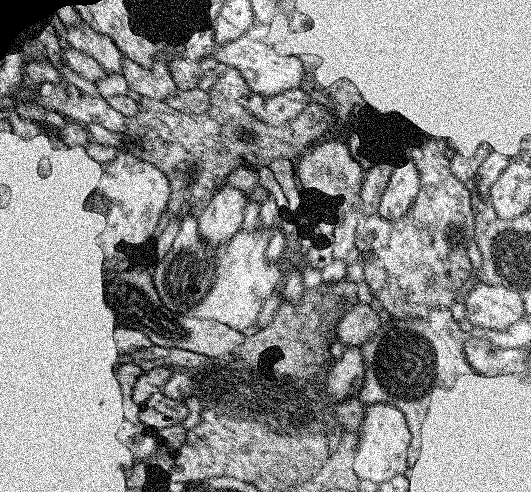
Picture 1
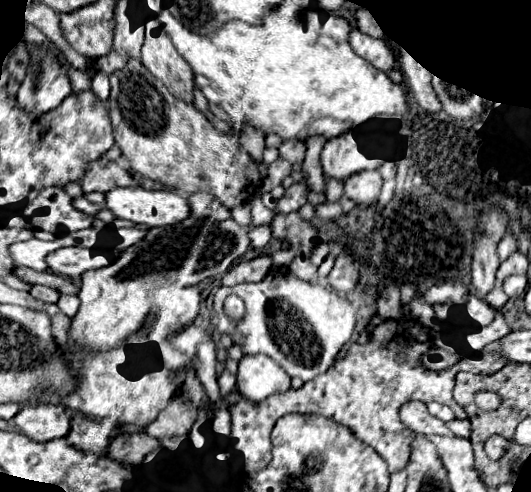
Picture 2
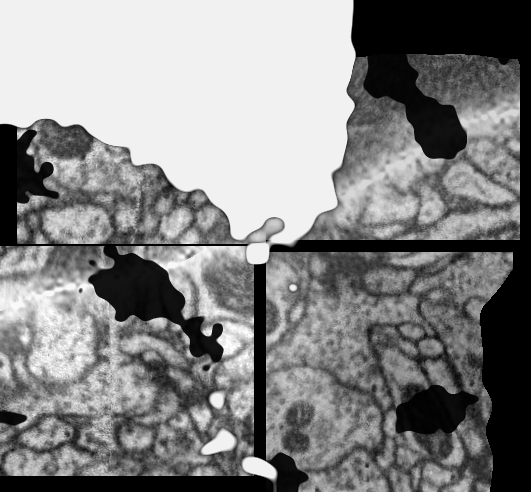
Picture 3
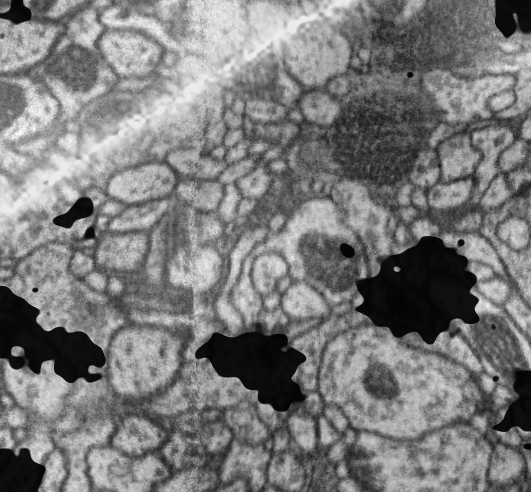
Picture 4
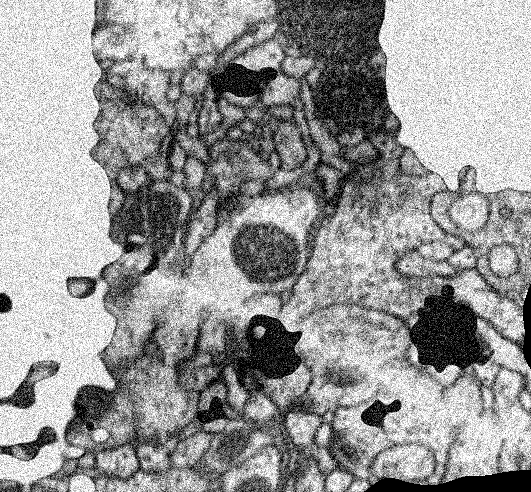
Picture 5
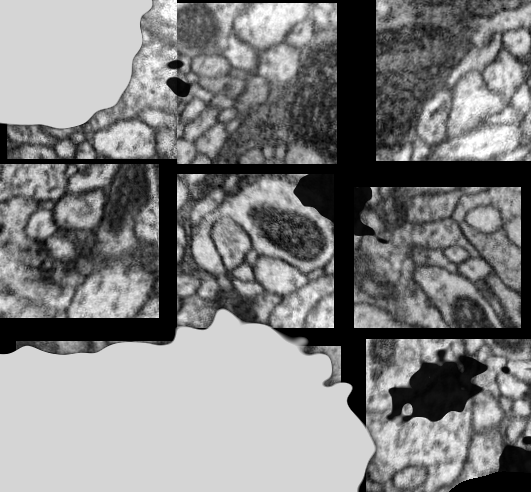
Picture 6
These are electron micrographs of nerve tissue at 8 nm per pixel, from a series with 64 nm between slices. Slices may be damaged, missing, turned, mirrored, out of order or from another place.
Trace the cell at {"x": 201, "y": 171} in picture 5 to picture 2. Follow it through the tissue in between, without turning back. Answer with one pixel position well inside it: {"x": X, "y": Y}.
{"x": 260, "y": 236}

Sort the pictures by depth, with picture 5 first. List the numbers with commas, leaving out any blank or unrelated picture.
5, 2, 3, 6, 4, 1

